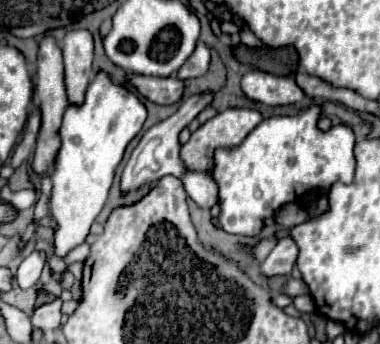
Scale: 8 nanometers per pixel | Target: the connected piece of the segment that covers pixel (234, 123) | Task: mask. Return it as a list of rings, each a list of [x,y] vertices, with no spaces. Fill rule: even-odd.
[[[226,108],[224,112],[216,114],[212,120],[208,120],[206,124],[202,124],[192,136],[190,140],[182,146],[180,150],[180,158],[186,166],[194,166],[194,168],[212,168],[214,160],[212,154],[216,148],[234,148],[238,146],[258,124],[262,122],[262,114],[258,110],[250,110],[250,108]]]

